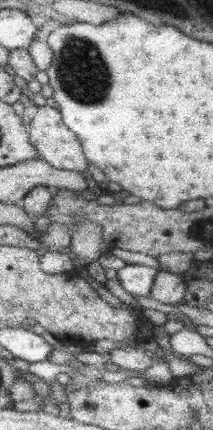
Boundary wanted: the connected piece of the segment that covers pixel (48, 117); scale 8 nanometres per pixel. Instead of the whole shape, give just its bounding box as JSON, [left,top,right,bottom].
[28,107,90,172]

